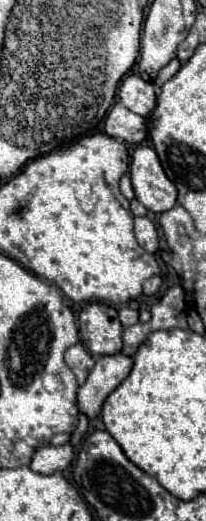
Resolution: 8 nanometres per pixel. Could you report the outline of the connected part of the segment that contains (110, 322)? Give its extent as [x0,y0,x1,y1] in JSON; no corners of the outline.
[78,303,122,355]

